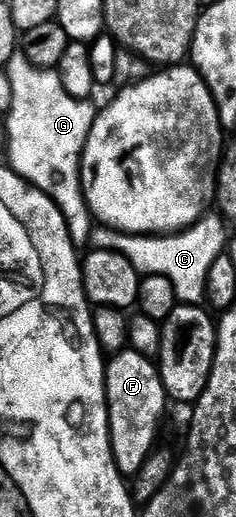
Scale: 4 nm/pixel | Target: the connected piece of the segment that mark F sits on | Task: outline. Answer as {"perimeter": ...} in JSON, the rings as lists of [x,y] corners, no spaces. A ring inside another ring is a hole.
{"perimeter":[[[126,349],[112,356],[105,365],[105,404],[109,410],[109,440],[113,450],[113,463],[123,477],[137,475],[145,467],[153,446],[157,443],[157,430],[165,415],[167,396],[161,373],[150,356]]]}

